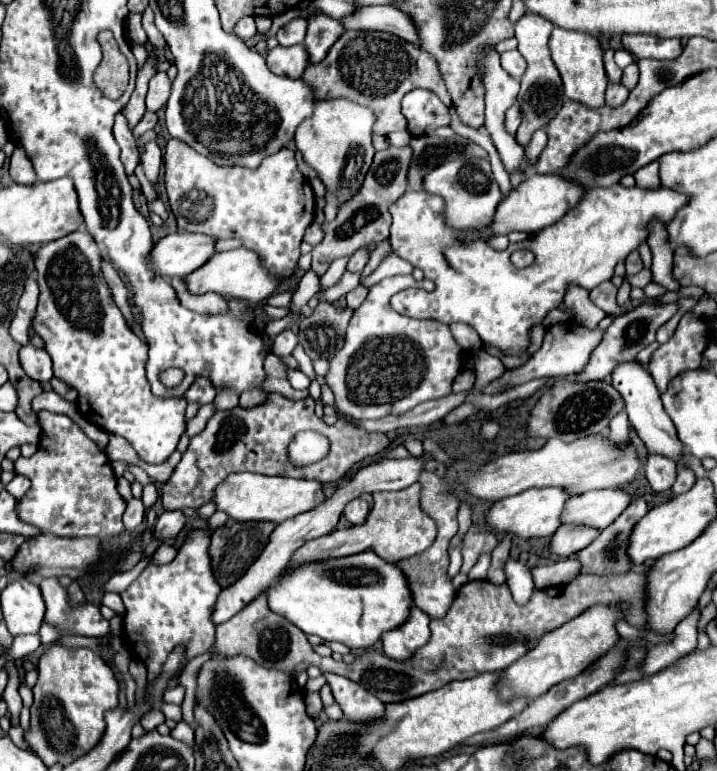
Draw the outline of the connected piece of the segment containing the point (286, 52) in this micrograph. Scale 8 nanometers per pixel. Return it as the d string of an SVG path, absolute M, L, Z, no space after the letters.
M303 44L289 46L289 48L277 46L277 48L269 50L269 54L267 54L269 70L279 74L279 76L301 78L307 64L309 64L309 58L307 58L307 52L305 52Z

